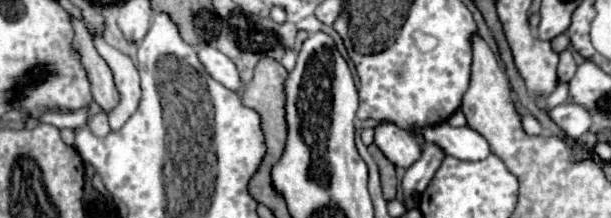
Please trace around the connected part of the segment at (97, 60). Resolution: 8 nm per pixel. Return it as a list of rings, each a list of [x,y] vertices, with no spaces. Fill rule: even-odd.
[[[71,16],[71,26],[73,26],[73,50],[79,54],[81,66],[87,72],[87,78],[91,82],[91,92],[93,98],[97,100],[97,104],[109,112],[111,108],[115,108],[119,104],[119,94],[117,88],[113,84],[113,74],[107,66],[107,62],[97,54],[91,36],[87,34],[85,26],[81,24],[81,20],[77,20],[75,16]]]

